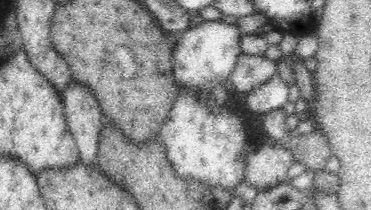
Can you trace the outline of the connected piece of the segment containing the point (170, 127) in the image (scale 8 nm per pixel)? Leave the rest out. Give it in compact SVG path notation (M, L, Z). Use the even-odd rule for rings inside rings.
M181 89L160 131L167 160L177 177L198 181L211 191L218 187L233 192L244 181L247 160L247 139L239 117L224 108L217 108L213 94L193 95Z

